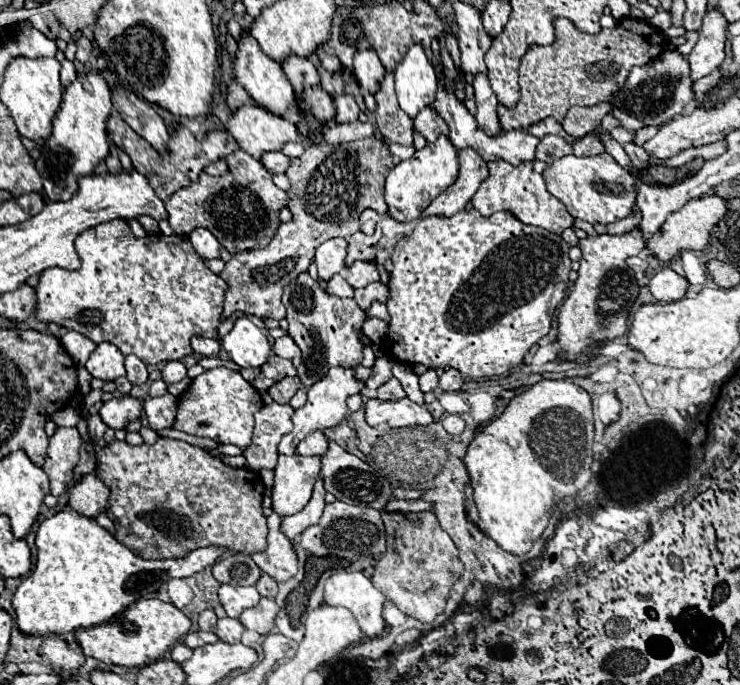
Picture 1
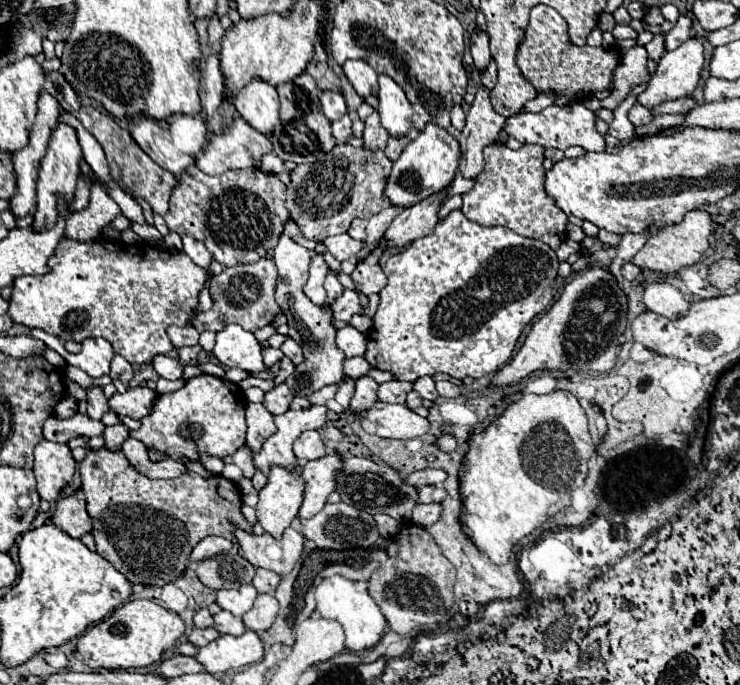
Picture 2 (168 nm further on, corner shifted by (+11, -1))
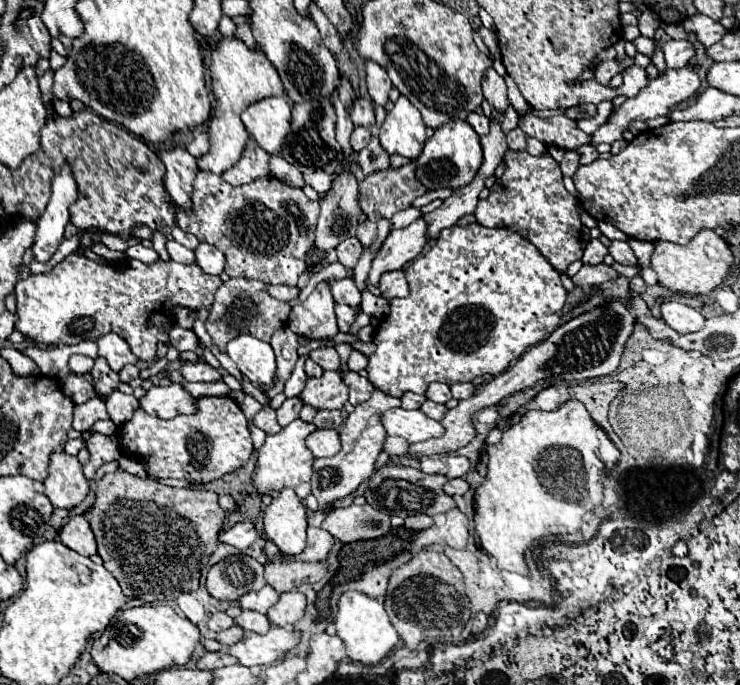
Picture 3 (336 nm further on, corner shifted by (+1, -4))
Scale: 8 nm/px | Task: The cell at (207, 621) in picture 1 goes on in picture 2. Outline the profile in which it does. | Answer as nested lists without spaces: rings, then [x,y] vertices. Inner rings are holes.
[[[200,608],[194,614],[194,626],[196,628],[210,628],[210,626],[214,626],[214,620],[212,620],[212,614],[208,612],[208,608]]]

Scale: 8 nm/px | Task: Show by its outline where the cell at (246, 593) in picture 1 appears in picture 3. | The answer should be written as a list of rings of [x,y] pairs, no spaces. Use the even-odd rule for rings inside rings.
[[[266,585],[260,591],[250,591],[250,593],[242,595],[238,599],[238,603],[240,603],[242,609],[252,609],[252,611],[266,613],[274,603],[278,603],[278,599],[280,599],[280,593],[274,591],[270,585]]]

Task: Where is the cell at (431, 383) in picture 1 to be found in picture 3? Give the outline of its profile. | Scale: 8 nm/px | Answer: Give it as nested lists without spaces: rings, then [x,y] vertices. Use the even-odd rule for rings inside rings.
[[[430,383],[426,397],[434,403],[446,403],[452,399],[452,393],[450,393],[450,387],[446,383]]]

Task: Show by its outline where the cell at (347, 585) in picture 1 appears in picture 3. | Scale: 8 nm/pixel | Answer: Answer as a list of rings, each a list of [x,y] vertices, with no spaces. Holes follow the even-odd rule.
[[[348,591],[340,597],[334,625],[336,625],[338,637],[346,645],[346,655],[352,661],[362,663],[362,665],[378,665],[400,641],[396,629],[392,627],[388,615],[384,611],[382,601],[372,599],[364,593],[358,593],[358,591]]]

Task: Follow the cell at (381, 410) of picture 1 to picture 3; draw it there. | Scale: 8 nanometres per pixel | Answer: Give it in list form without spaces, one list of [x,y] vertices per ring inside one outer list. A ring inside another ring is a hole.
[[[390,409],[384,413],[382,417],[384,429],[388,431],[388,435],[398,435],[404,437],[408,443],[416,443],[416,441],[426,441],[430,437],[438,437],[444,435],[444,427],[426,417],[422,411],[406,411],[406,409]]]

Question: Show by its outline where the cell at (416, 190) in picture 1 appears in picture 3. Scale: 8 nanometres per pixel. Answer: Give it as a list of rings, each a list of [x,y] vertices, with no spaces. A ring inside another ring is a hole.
[[[452,119],[450,123],[436,129],[434,135],[426,141],[424,151],[416,159],[416,167],[418,167],[416,175],[430,191],[436,191],[442,187],[458,189],[468,185],[474,179],[480,165],[482,165],[482,147],[480,147],[478,133],[470,127],[468,121]]]

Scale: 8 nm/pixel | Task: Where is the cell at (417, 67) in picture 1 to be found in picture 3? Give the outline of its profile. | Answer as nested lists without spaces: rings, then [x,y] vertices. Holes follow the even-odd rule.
[[[400,95],[400,99],[394,103],[394,109],[380,125],[378,139],[388,155],[396,153],[416,159],[422,153],[422,147],[428,139],[426,125],[420,117],[420,111],[404,95]]]

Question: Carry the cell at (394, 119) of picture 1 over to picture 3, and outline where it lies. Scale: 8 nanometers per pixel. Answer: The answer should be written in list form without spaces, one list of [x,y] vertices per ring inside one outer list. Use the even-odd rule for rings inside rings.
[[[372,137],[372,141],[368,143],[368,147],[358,153],[358,163],[360,163],[360,169],[362,169],[364,175],[372,175],[374,171],[388,169],[390,157],[388,157],[388,153],[380,147],[378,137]]]

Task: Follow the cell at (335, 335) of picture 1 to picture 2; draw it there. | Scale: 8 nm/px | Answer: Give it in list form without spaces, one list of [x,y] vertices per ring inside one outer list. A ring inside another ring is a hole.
[[[280,236],[278,246],[270,252],[276,266],[278,266],[278,284],[276,284],[276,302],[282,308],[282,314],[288,318],[288,336],[300,344],[302,352],[304,352],[304,360],[302,364],[296,366],[296,370],[292,372],[292,376],[286,378],[288,388],[292,388],[292,394],[296,396],[310,396],[314,392],[318,392],[320,388],[328,386],[328,384],[336,384],[344,378],[344,352],[336,346],[334,336],[336,336],[336,328],[334,328],[334,316],[332,316],[332,306],[326,304],[324,308],[320,308],[318,304],[312,304],[312,300],[308,300],[308,296],[304,296],[304,284],[308,282],[308,264],[312,258],[312,252],[300,244],[296,244],[292,238],[288,236]]]

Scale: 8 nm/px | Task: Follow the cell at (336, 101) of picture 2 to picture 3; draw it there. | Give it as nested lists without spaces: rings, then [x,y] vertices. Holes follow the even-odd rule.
[[[356,99],[354,107],[352,107],[352,119],[356,125],[364,125],[364,127],[374,127],[376,123],[376,113],[374,113],[374,105],[368,99]]]

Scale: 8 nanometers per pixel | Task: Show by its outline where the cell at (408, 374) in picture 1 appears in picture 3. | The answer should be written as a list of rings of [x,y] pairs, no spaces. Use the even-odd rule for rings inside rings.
[[[426,401],[422,407],[420,407],[428,417],[432,417],[434,421],[442,421],[442,417],[446,415],[446,405],[438,405],[438,403],[434,403],[434,401]]]

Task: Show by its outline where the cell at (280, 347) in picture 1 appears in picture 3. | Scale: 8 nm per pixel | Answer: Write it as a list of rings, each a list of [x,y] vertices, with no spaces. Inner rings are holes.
[[[318,347],[310,353],[310,359],[314,359],[326,371],[338,371],[340,369],[340,357],[338,357],[334,347]]]

